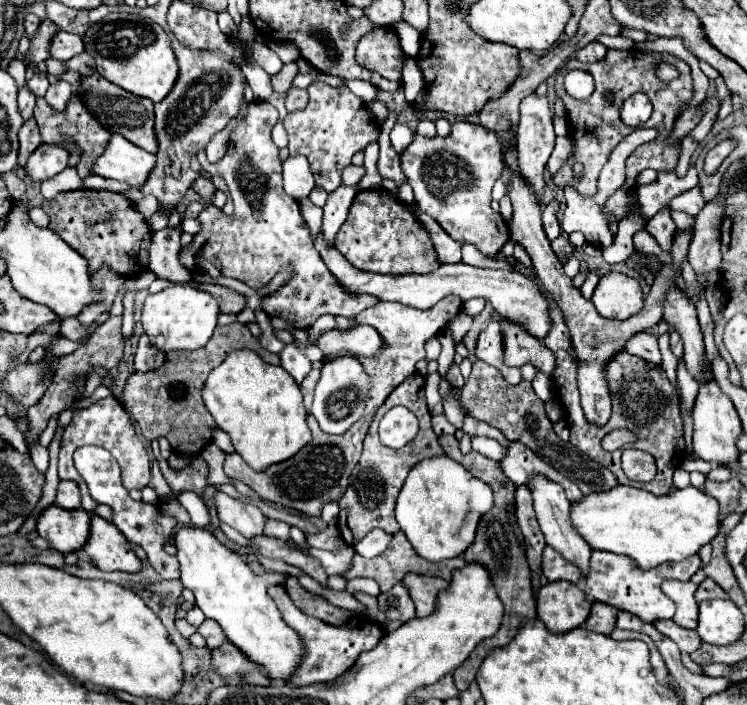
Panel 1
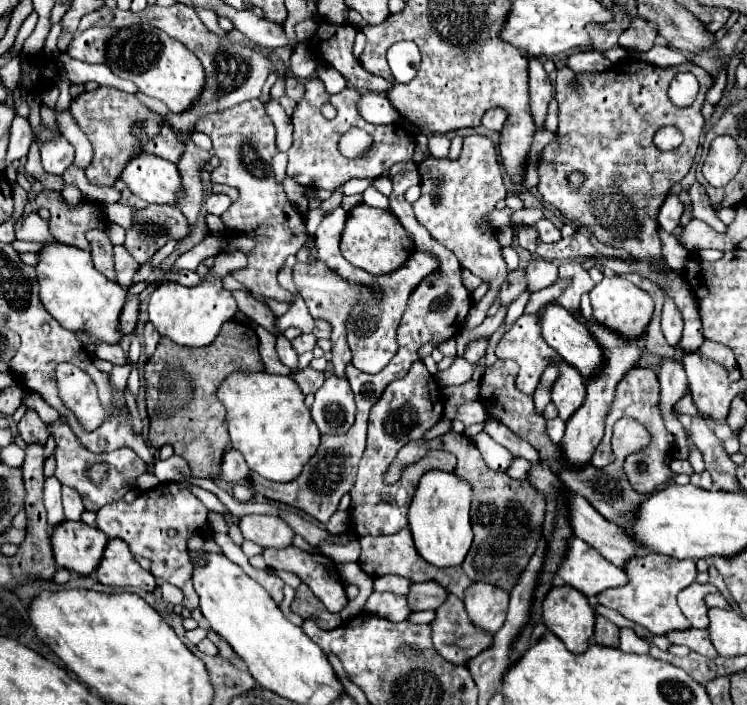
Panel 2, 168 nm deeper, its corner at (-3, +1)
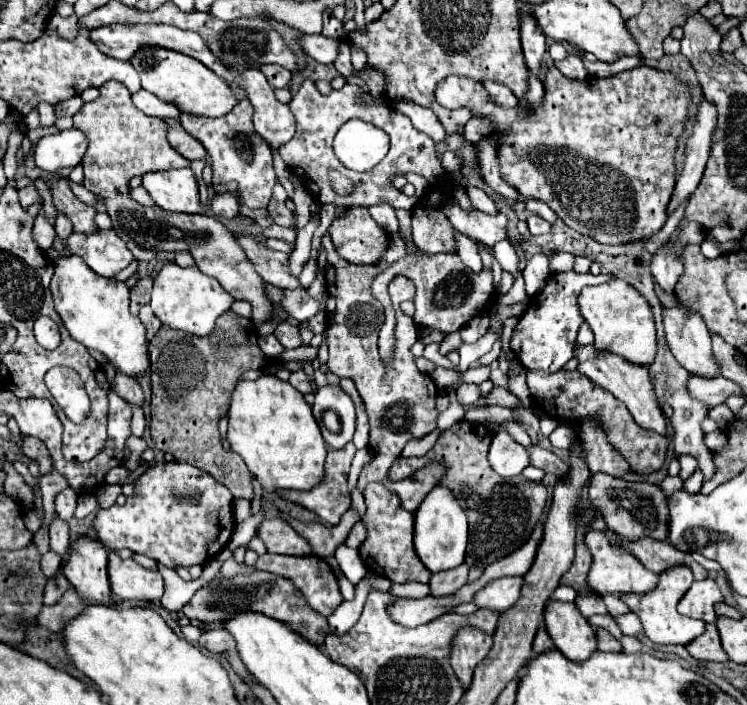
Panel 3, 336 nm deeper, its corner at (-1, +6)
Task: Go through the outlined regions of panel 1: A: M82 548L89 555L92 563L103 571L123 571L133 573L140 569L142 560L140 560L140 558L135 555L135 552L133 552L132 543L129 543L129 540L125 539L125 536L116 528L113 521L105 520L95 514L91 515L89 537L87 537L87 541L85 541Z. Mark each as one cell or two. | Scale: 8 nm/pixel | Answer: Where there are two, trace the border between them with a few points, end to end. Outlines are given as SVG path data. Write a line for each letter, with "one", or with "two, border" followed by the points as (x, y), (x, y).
A: one

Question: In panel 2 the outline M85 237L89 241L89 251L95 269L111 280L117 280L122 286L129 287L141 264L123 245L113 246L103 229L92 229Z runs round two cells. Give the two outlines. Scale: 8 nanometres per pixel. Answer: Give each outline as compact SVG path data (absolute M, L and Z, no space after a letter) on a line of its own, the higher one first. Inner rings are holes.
M92 229L86 233L85 237L89 241L89 251L95 269L111 280L116 280L113 244L108 234L103 229Z
M123 245L113 246L113 253L116 280L122 286L129 287L132 277L140 269L141 264L130 255Z

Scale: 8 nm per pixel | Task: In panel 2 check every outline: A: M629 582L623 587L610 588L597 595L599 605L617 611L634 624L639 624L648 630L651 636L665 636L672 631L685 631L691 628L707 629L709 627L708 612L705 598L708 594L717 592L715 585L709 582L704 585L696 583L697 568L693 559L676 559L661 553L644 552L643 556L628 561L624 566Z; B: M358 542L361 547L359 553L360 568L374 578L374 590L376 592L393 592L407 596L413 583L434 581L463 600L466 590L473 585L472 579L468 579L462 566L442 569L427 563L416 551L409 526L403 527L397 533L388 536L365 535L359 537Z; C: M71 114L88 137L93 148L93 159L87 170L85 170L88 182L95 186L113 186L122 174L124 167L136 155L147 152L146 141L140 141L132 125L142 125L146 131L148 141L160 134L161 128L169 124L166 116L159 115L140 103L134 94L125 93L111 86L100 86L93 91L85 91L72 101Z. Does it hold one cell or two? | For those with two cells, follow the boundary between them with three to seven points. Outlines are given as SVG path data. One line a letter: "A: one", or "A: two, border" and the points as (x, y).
A: two, border (695, 582), (689, 584), (676, 597), (676, 603), (692, 627)
B: two, border (374, 578), (391, 573), (407, 577), (413, 582)
C: one

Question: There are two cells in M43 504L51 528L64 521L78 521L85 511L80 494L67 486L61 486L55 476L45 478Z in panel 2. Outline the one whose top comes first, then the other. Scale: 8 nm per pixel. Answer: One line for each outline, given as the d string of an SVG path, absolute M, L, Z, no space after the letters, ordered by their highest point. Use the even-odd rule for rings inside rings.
M55 476L45 478L43 501L49 527L55 528L60 526L60 523L67 521L61 499L61 483Z
M61 486L63 511L67 521L78 521L85 511L80 494L67 486Z

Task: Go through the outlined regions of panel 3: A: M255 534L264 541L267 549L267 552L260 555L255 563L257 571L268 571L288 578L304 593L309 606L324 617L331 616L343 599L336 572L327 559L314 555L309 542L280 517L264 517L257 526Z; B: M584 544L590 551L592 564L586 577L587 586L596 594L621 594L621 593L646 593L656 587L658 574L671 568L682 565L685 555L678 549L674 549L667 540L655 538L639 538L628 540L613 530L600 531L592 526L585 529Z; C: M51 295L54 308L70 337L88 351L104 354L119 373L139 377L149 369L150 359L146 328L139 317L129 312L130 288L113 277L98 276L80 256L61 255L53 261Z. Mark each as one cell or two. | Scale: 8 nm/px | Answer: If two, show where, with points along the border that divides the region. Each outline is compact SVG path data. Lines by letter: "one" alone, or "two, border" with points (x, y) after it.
A: two, border (267, 552), (295, 556), (311, 553)
B: two, border (603, 531), (602, 533), (615, 546), (633, 555), (648, 569), (657, 574)
C: one

